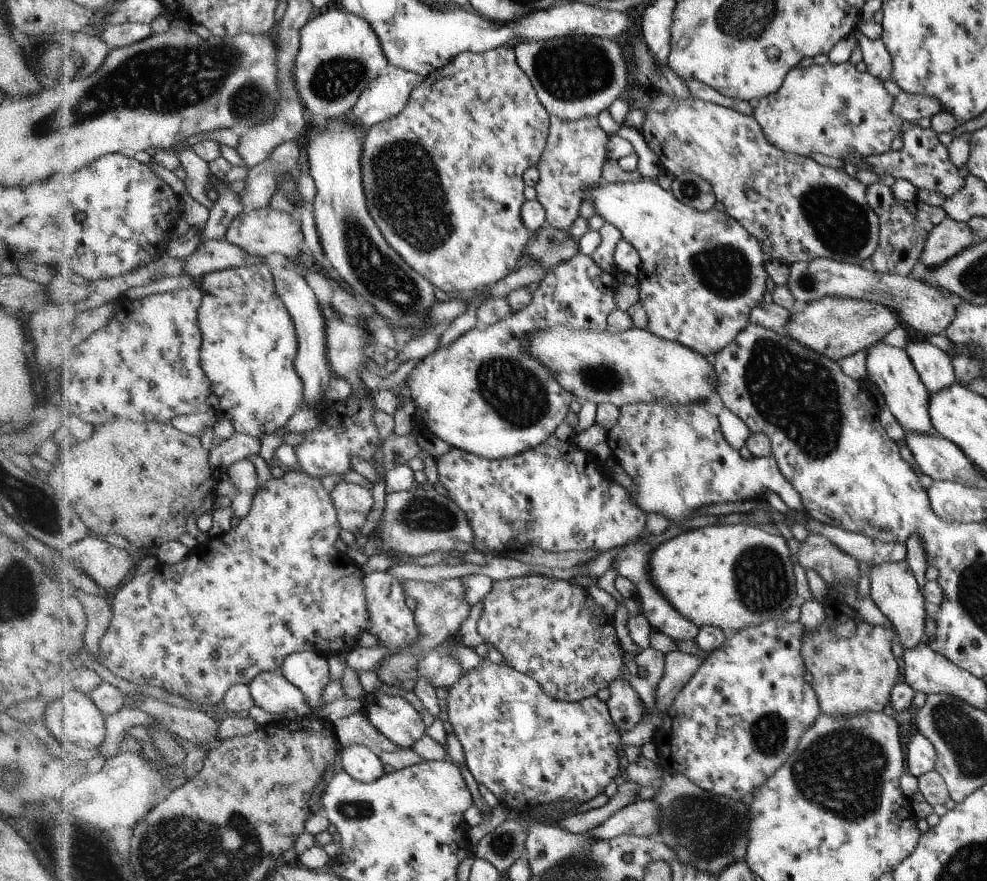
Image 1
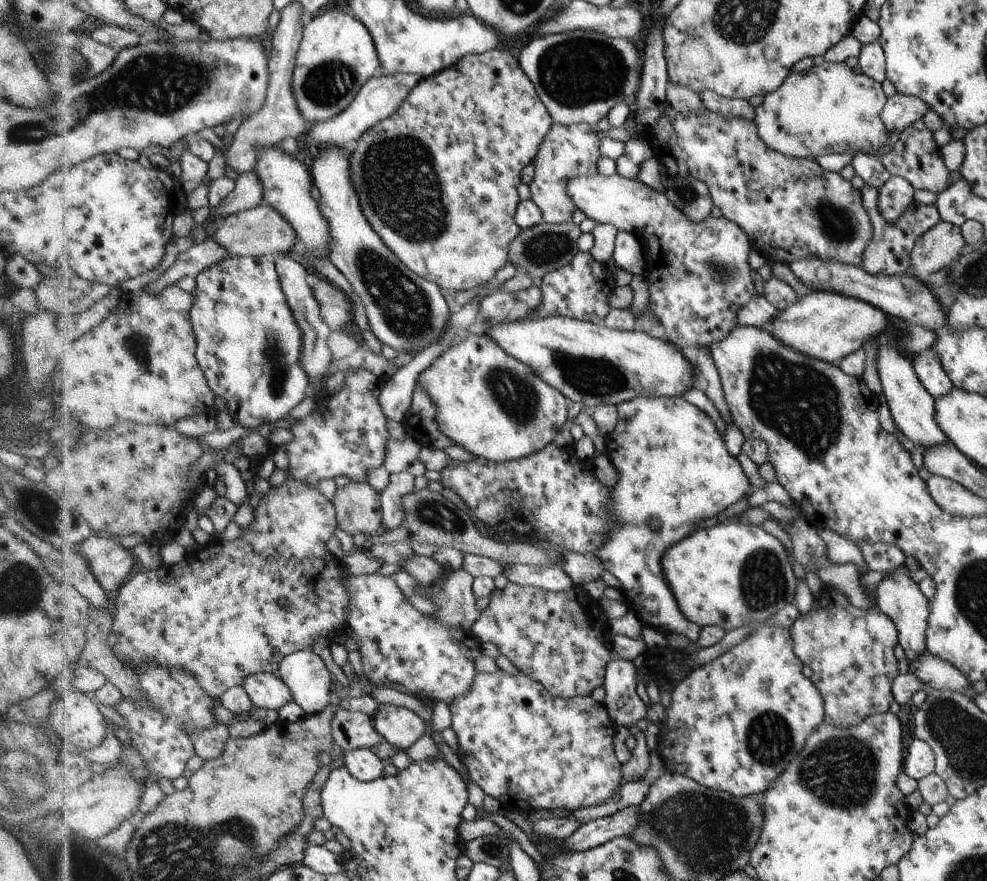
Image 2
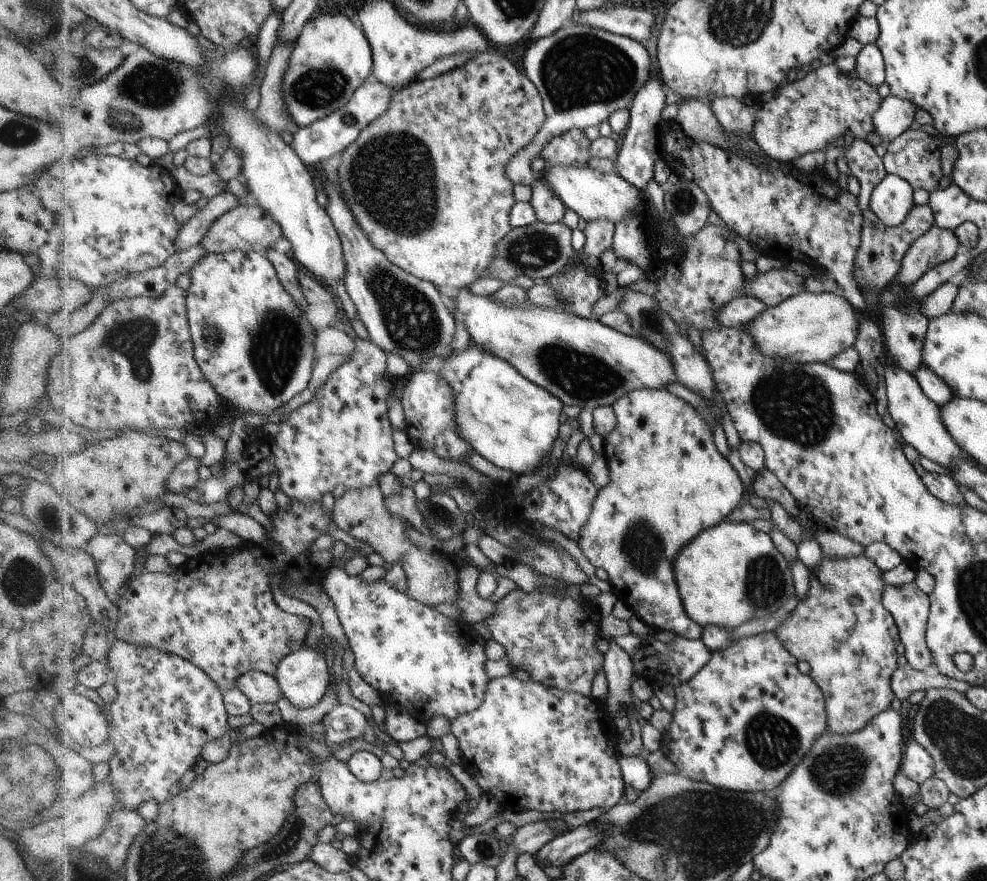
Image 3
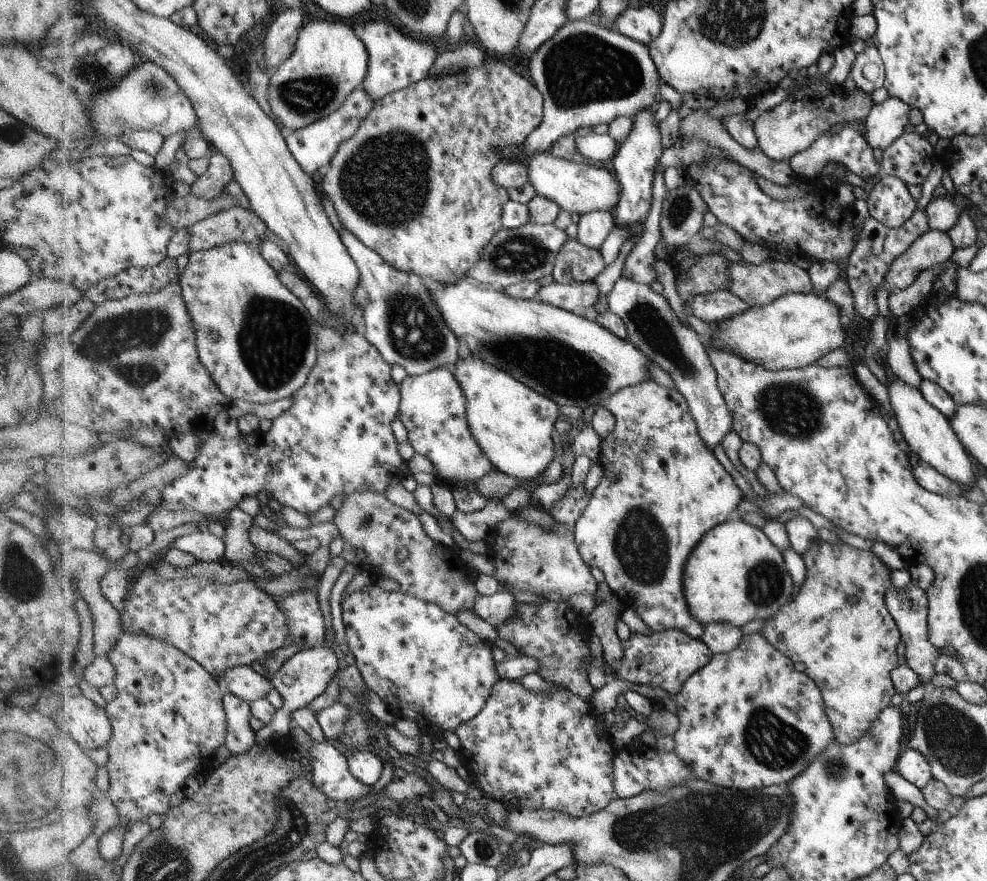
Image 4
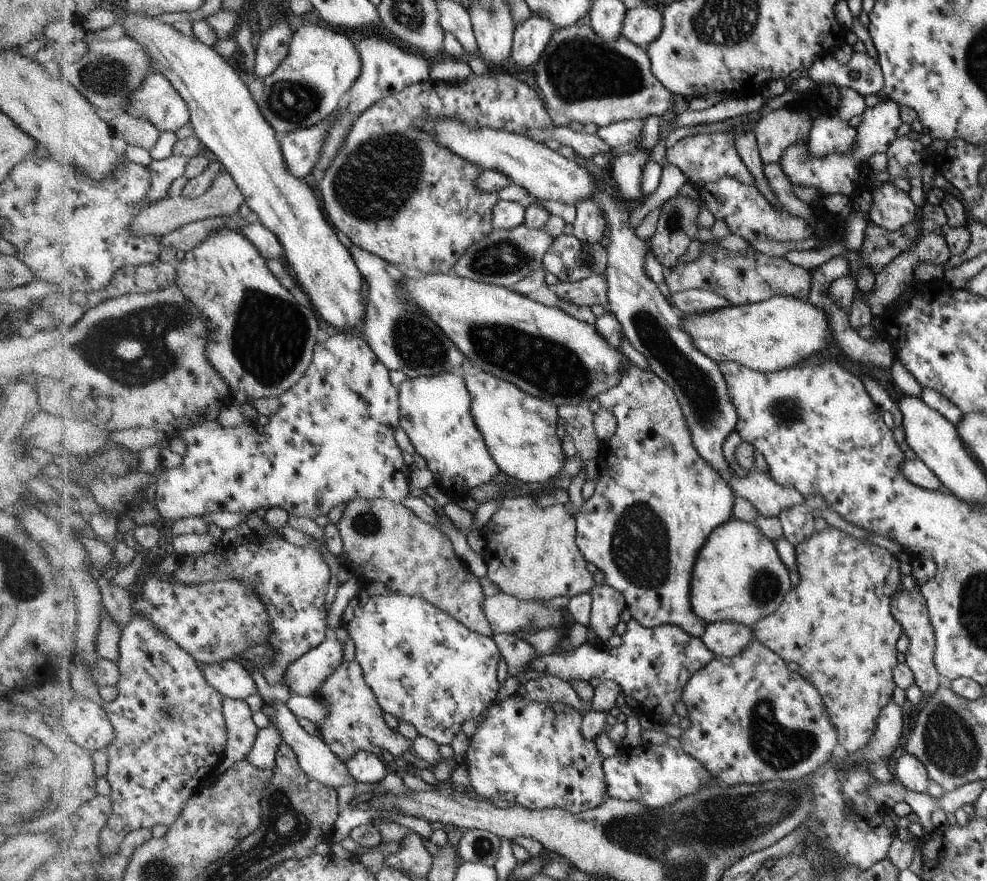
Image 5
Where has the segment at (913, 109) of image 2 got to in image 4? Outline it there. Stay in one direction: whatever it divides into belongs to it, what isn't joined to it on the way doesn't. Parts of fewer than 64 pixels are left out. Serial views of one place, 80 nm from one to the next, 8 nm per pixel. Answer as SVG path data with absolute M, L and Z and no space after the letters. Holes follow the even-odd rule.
M889 96L882 103L875 104L861 128L868 144L873 149L887 149L908 128L911 110L907 102L896 97Z

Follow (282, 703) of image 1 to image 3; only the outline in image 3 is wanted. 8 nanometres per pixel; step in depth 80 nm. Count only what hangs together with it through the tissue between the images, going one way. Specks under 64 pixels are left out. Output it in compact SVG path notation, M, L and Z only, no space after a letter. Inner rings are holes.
M252 671L239 678L237 685L253 700L253 704L278 704L286 692L277 675Z

